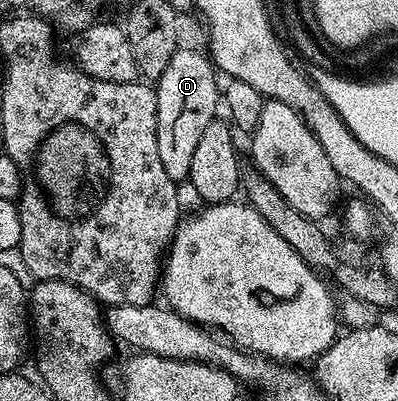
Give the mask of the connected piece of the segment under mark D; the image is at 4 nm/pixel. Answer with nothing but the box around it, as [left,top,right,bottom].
[156,46,220,182]

